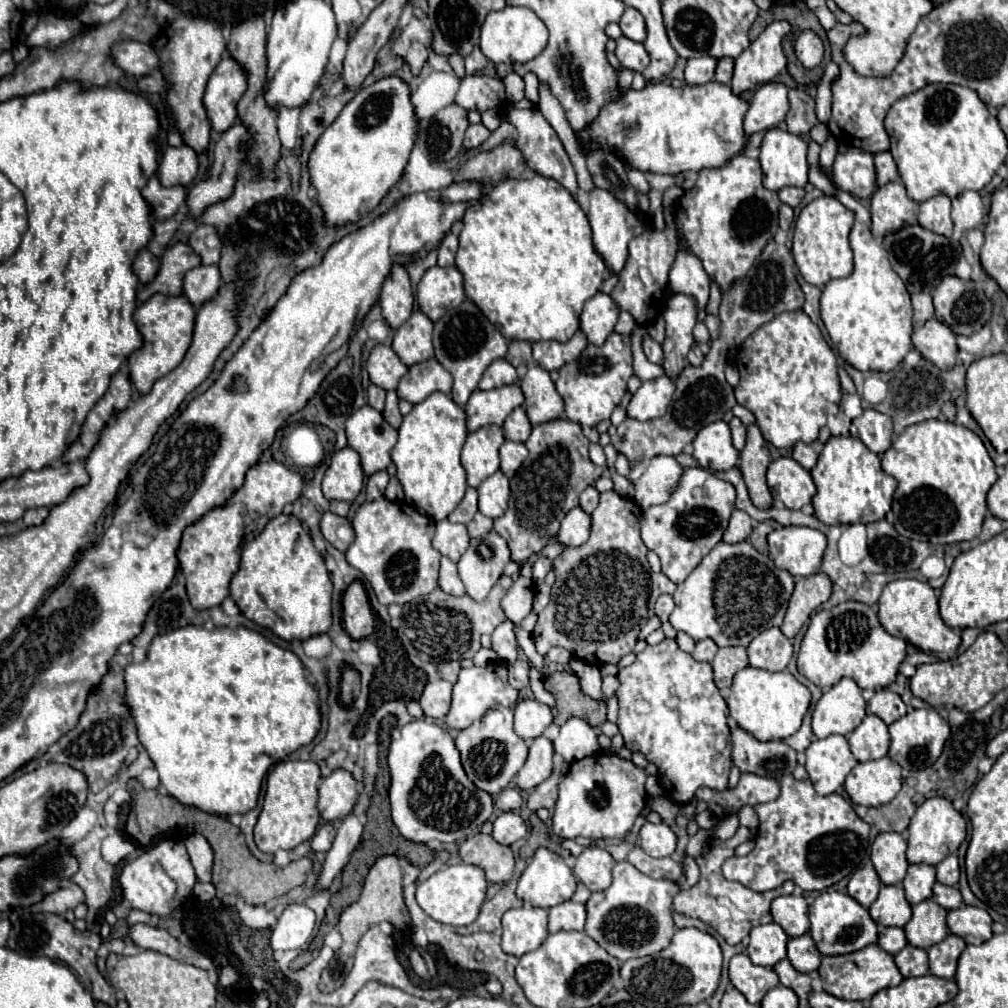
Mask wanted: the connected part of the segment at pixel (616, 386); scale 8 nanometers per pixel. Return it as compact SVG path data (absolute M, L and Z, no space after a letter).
M612 332L604 346L588 344L586 350L570 364L560 368L560 378L556 380L556 390L564 398L566 418L582 426L598 426L598 422L612 416L614 408L620 404L628 378L634 376L632 370L632 350L630 336Z

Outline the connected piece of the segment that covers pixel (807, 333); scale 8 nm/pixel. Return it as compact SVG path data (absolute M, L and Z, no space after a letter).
M802 310L778 314L766 326L760 326L740 348L736 356L736 368L740 372L740 384L734 388L736 400L740 406L748 408L756 416L756 424L762 430L762 436L776 448L792 448L800 442L814 442L822 426L826 426L828 414L826 408L838 412L840 404L840 380L836 368L836 356L824 340L820 328L806 318Z

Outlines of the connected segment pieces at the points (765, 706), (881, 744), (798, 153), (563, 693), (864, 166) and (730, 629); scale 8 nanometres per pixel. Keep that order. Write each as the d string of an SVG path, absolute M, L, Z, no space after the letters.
M754 666L742 668L732 682L732 694L726 700L730 716L738 722L740 728L750 732L756 740L784 740L798 732L804 714L810 706L810 690L800 684L788 670L768 672Z
M868 714L862 724L848 734L850 750L858 762L878 760L888 754L890 734L884 720L874 714Z
M770 128L760 146L764 186L780 190L784 186L804 186L808 182L808 144L788 130Z
M554 672L544 680L544 686L556 698L554 722L558 726L564 724L572 716L586 720L594 728L606 722L606 704L596 702L590 696L586 696L580 688L580 680L574 674Z
M850 146L844 154L836 154L832 180L856 198L870 198L876 190L876 172L874 158L870 152Z
M718 542L718 546L714 546L714 550L692 570L692 574L682 584L678 584L674 592L676 608L670 614L670 624L676 630L686 632L696 642L712 638L718 646L748 646L748 642L756 638L762 630L782 624L792 590L794 578L786 570L778 570L774 562L766 554L754 550L750 542Z

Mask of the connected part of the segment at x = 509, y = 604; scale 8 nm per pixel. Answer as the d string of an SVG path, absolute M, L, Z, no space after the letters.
M518 578L512 588L508 590L506 598L502 600L502 608L506 612L506 618L514 624L520 624L532 610L534 600L534 584L530 578Z

